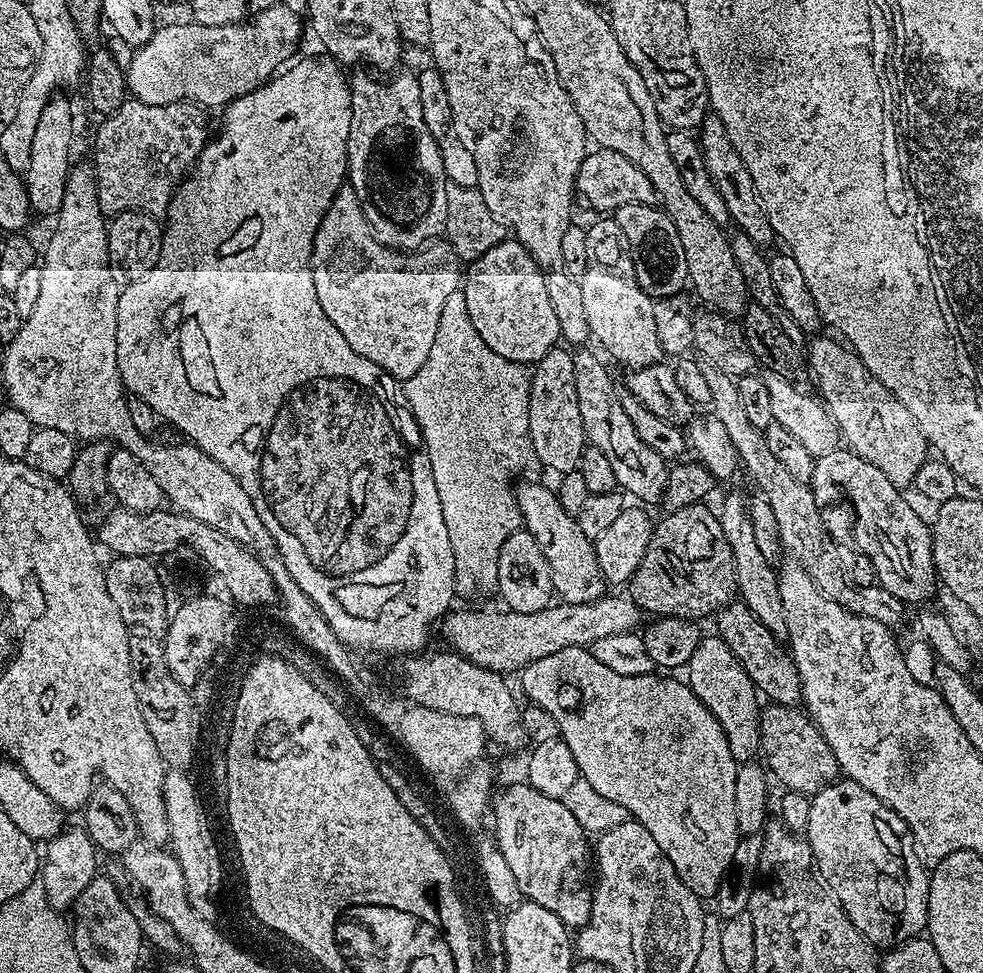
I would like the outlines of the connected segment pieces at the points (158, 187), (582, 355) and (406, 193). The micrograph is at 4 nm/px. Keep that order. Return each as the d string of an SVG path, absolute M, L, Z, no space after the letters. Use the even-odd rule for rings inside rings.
M135 98L125 99L124 104L118 106L113 112L107 113L103 117L104 120L100 124L100 129L96 132L96 144L94 140L94 152L96 148L96 160L94 159L94 167L96 170L96 197L100 203L100 208L106 214L115 214L117 212L145 212L147 216L157 218L163 217L168 211L168 204L172 200L172 193L176 191L177 184L184 179L186 173L191 169L197 157L200 156L200 151L204 149L204 145L210 139L208 133L208 124L204 121L206 115L205 109L197 104L195 100L175 100L169 104L147 104Z
M580 350L574 356L574 370L578 382L578 410L582 414L582 426L587 443L602 450L614 465L617 485L629 497L659 501L668 482L669 465L646 442L642 442L634 428L634 422L626 414L620 401L620 392L608 373L608 368L592 352ZM580 352L580 353L579 353ZM625 488L625 489L624 489ZM628 492L629 493L628 493Z
M356 70L350 76L352 90L352 117L350 118L350 138L348 139L348 171L350 186L355 189L364 208L364 217L376 233L377 240L388 248L416 250L445 231L447 222L446 188L450 183L444 172L442 154L434 134L426 127L422 118L422 98L418 91L417 73L397 71L389 84L383 84L372 76L363 76Z

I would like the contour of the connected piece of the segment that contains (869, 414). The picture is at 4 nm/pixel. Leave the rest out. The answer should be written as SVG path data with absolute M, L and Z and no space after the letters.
M820 336L809 346L808 352L806 348L811 371L812 368L816 371L816 380L820 383L822 403L840 427L843 443L856 455L866 458L866 462L878 466L878 470L882 470L882 474L886 474L897 488L907 489L907 484L909 487L915 481L925 460L929 459L928 440L914 414L898 402L898 398L880 383L877 376L870 374L855 351L837 340Z

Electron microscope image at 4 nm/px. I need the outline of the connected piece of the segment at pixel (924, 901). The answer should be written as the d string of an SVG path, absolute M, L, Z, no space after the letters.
M841 778L835 784L826 786L821 792L811 797L811 801L810 822L808 823L806 839L812 848L812 858L816 862L816 871L820 879L836 895L836 900L844 907L844 912L850 918L850 922L854 922L854 926L867 938L869 944L879 946L881 949L884 947L884 950L891 950L901 944L908 943L909 940L917 939L928 927L928 882L930 876L926 868L924 872L925 861L918 851L916 838L908 828L907 822L898 818L898 814L894 814L894 810L887 808L881 800L874 798L874 794L870 794L870 790L858 786L853 780L847 778Z

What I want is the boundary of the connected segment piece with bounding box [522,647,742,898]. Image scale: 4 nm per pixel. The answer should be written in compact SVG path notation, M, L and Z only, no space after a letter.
M587 647L558 650L558 654L538 658L538 662L529 664L527 668L523 669L523 676L524 692L529 696L527 699L531 703L550 710L550 714L554 714L554 719L557 720L560 727L561 737L566 742L566 746L570 746L570 752L574 754L574 758L578 762L581 777L586 782L590 782L598 794L602 794L611 802L624 806L631 819L637 820L642 826L646 826L646 830L650 830L650 834L654 834L654 842L658 842L658 846L662 846L662 854L666 854L666 858L670 858L674 870L678 870L682 882L686 882L686 886L691 892L695 892L701 898L715 897L716 893L720 891L720 883L729 875L735 846L739 843L742 833L738 826L738 814L734 812L734 782L736 781L738 761L732 757L732 751L728 745L728 735L720 729L720 723L716 721L714 714L709 712L708 707L692 693L692 689L688 687L687 683L680 681L679 684L676 680L663 680L660 677L663 675L660 674L651 676L617 674L615 670L610 670L610 666L604 666L602 662L598 662L598 658L594 658L594 654Z

